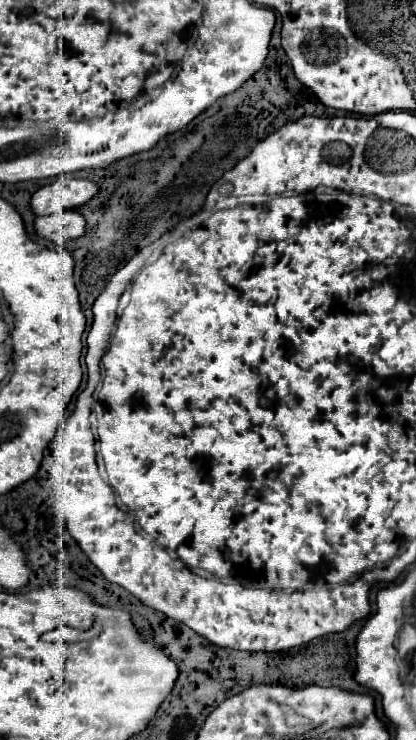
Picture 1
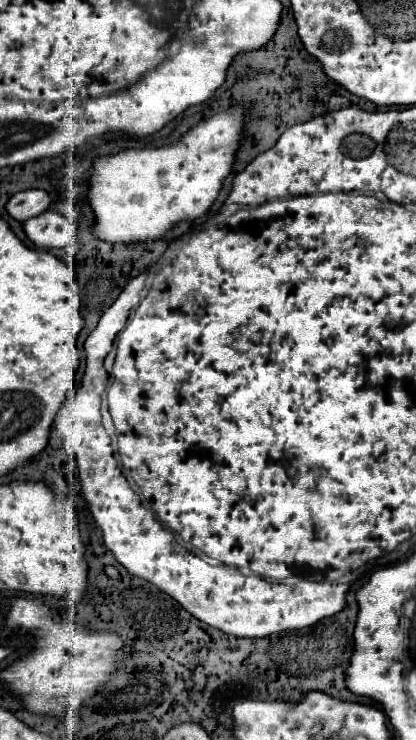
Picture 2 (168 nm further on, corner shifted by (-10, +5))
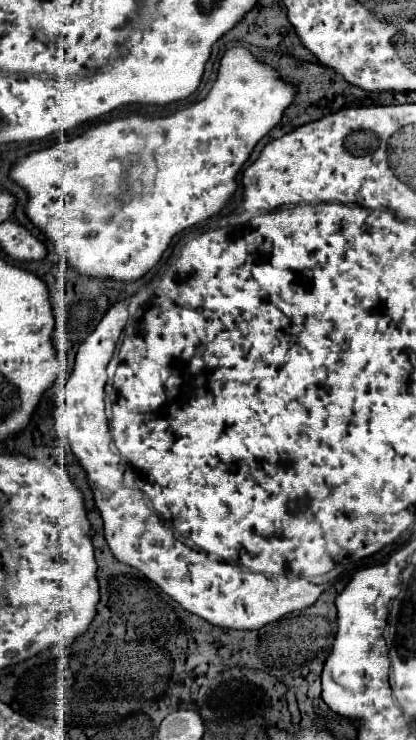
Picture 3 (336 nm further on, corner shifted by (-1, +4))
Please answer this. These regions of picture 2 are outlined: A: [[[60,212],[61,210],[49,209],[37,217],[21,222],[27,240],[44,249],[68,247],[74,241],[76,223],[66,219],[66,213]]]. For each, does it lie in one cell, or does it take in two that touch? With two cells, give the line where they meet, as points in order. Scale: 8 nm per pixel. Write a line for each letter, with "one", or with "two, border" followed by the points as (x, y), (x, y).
A: one

